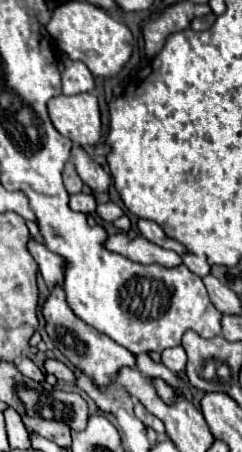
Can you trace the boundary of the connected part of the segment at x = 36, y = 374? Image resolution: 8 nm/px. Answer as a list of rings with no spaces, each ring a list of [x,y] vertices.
[[[25,356],[25,358],[21,358],[19,362],[17,362],[17,366],[19,366],[19,370],[21,370],[21,374],[25,374],[27,378],[31,378],[31,380],[37,380],[39,384],[41,382],[45,382],[45,374]]]

